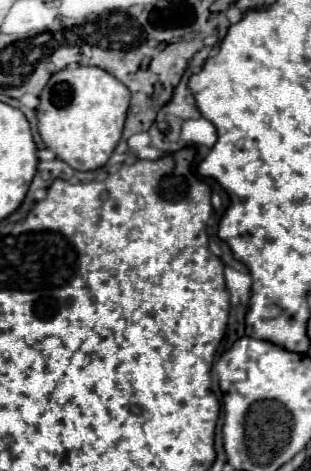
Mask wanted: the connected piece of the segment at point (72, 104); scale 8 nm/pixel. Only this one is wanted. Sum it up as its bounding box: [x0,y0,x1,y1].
[39,67,131,171]

